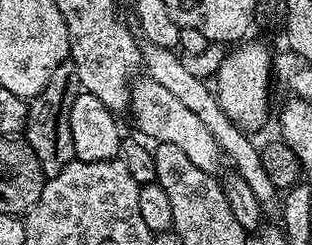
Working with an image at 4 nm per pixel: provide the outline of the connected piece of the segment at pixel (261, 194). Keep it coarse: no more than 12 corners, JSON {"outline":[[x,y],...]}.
{"outline":[[145,47],[147,77],[207,125],[263,215],[282,213],[259,147],[171,48]]}

